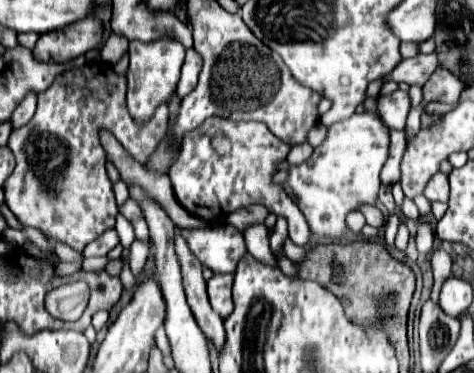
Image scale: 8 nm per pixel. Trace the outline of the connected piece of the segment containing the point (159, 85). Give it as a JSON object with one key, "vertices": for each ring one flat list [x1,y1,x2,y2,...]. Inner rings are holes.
{"vertices":[[164,36,162,40,152,42,130,42,130,68,128,68,128,110,138,122,146,122,156,106,168,104,172,92,176,90,176,84,180,80,180,68,184,64,184,52,186,48,178,40,170,40,170,36]]}

